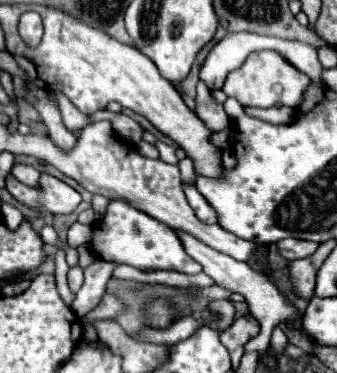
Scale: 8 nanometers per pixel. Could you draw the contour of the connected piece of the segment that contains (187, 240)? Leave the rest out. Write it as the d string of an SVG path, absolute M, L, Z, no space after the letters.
M176 230L176 234L180 236L186 254L192 256L192 258L202 266L202 270L214 280L214 284L220 286L220 288L226 288L226 290L230 290L230 292L242 294L244 300L246 300L246 304L248 304L250 314L260 322L260 334L258 334L256 338L252 338L252 340L244 346L244 352L264 352L264 350L268 350L268 338L270 338L272 330L274 330L280 322L294 322L294 320L300 316L300 314L298 314L298 308L270 282L270 278L268 278L266 274L256 272L256 270L252 270L248 264L238 262L238 260L234 260L232 256L226 256L226 254L222 254L222 252L218 252L218 250L214 250L214 248L202 244L202 242L198 242L198 238L190 236L188 232Z

